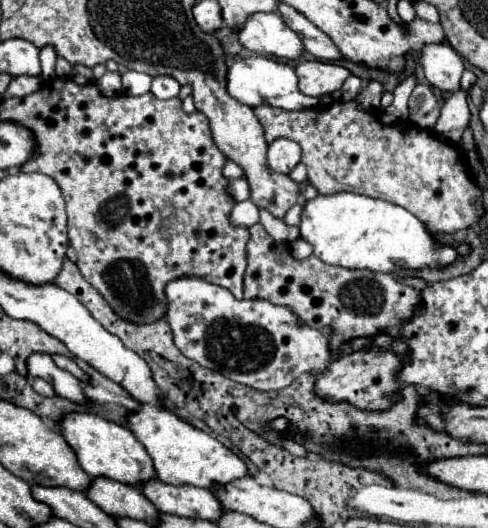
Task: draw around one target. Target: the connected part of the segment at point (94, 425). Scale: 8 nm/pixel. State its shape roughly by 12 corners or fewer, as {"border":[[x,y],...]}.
{"border":[[73,412],[59,430],[91,478],[141,486],[151,456],[129,428]]}

